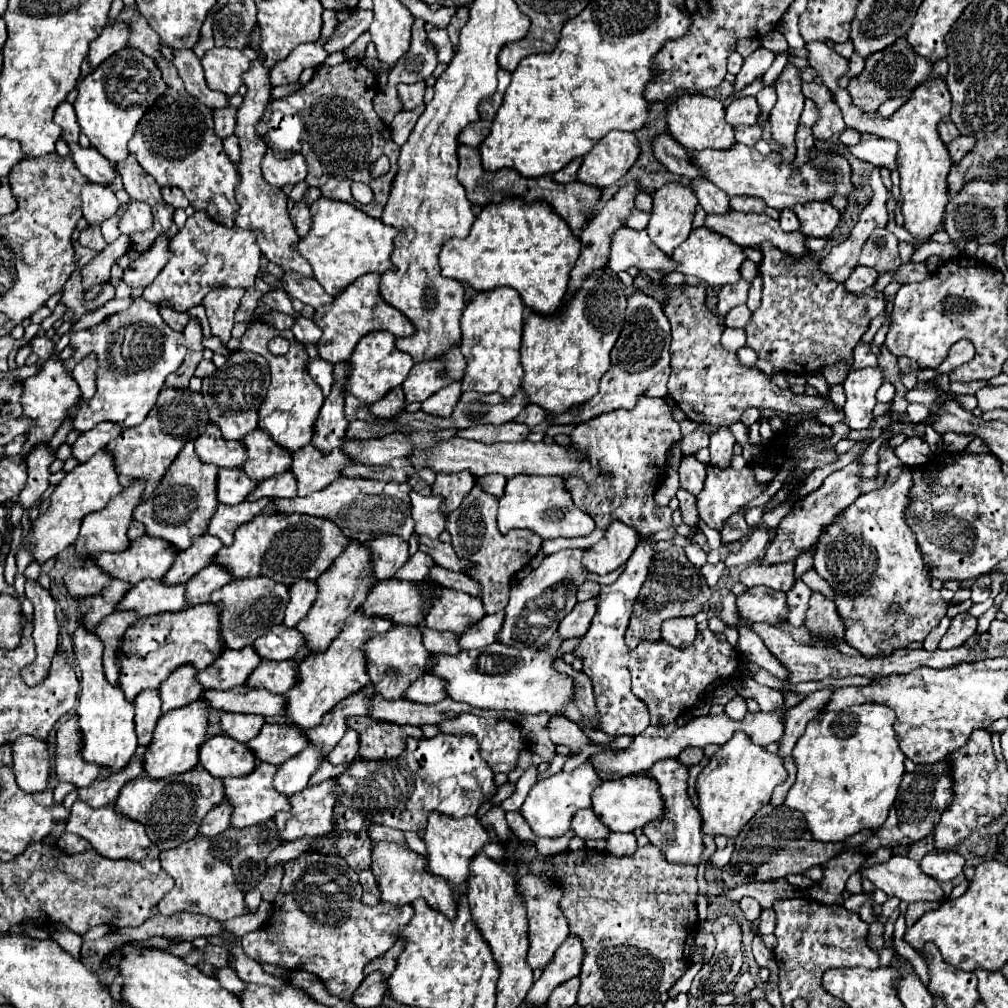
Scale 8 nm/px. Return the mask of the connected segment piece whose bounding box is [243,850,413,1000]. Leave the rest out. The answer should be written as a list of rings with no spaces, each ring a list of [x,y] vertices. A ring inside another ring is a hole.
[[[303,852],[299,858],[285,862],[285,876],[281,882],[281,890],[273,902],[273,916],[265,926],[261,926],[255,932],[249,932],[243,938],[243,950],[249,958],[257,960],[259,964],[279,964],[291,970],[307,970],[311,974],[317,974],[323,982],[327,982],[327,988],[333,996],[341,1000],[351,1000],[355,990],[363,982],[363,968],[373,958],[385,954],[395,942],[397,932],[411,920],[413,906],[405,904],[403,908],[389,906],[379,902],[377,906],[365,906],[361,902],[363,890],[355,874],[345,874],[347,862],[335,854],[321,854],[321,852]],[[377,914],[389,914],[391,916],[391,932],[377,930],[373,926],[373,918]]]

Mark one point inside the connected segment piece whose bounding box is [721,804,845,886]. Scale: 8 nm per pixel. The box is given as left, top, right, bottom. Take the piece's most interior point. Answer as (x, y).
(775, 842)

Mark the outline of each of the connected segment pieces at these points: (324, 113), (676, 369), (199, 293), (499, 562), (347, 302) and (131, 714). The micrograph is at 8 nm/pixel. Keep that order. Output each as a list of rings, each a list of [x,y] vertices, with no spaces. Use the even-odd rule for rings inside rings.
[[[351,60],[331,68],[319,66],[313,78],[321,80],[311,80],[307,86],[303,86],[291,96],[271,100],[265,110],[265,118],[261,118],[263,122],[261,126],[257,126],[257,130],[261,130],[267,144],[275,152],[301,152],[309,166],[307,184],[321,188],[323,196],[331,200],[349,202],[367,212],[369,216],[381,218],[393,176],[397,172],[399,146],[391,140],[387,124],[373,110],[373,98],[379,90],[377,76],[375,72],[367,70],[363,62]],[[383,154],[389,156],[391,170],[375,180],[369,176],[367,168],[377,156]],[[353,180],[361,180],[371,186],[375,194],[375,200],[371,204],[363,206],[357,200],[353,200],[349,190]]]
[[[683,284],[681,288],[673,290],[669,294],[669,302],[663,306],[669,322],[671,322],[671,334],[673,334],[673,342],[671,342],[671,376],[667,382],[667,390],[669,394],[675,398],[675,402],[679,404],[679,408],[685,412],[685,416],[689,420],[695,422],[707,422],[707,424],[715,424],[715,426],[723,426],[723,424],[735,424],[739,422],[741,414],[755,406],[755,408],[773,408],[773,410],[781,410],[787,416],[815,416],[817,422],[833,426],[837,422],[845,420],[845,412],[843,408],[837,408],[831,398],[827,396],[807,396],[807,394],[793,394],[791,390],[781,390],[777,388],[767,374],[763,374],[757,368],[747,368],[741,366],[737,360],[737,354],[725,352],[721,348],[721,334],[725,330],[725,324],[721,318],[717,318],[715,314],[711,314],[705,306],[705,288],[703,286],[687,286]]]
[[[205,210],[195,212],[193,216],[187,218],[185,226],[173,236],[173,254],[167,260],[165,268],[161,270],[161,274],[145,288],[143,298],[153,302],[153,304],[165,304],[171,306],[177,312],[187,312],[191,306],[201,304],[201,300],[205,298],[205,294],[213,288],[219,286],[231,286],[231,288],[249,288],[253,286],[257,274],[259,274],[259,260],[261,260],[261,250],[257,246],[257,234],[253,230],[245,230],[245,228],[227,228],[219,222],[215,222],[213,218],[209,218],[209,214]]]
[[[477,482],[473,490],[465,496],[461,506],[449,514],[447,532],[451,532],[453,548],[461,558],[469,558],[473,562],[473,570],[469,576],[481,582],[481,600],[487,614],[503,612],[509,602],[509,578],[513,578],[529,560],[539,552],[541,538],[533,530],[511,530],[501,534],[497,528],[497,496],[483,490]]]
[[[365,274],[365,278],[357,278],[351,286],[345,288],[341,296],[335,298],[333,306],[323,306],[315,310],[315,324],[323,330],[323,338],[317,346],[319,356],[331,364],[345,362],[353,354],[357,342],[375,330],[387,330],[395,336],[411,336],[415,334],[415,324],[401,314],[401,310],[395,310],[383,298],[379,296],[379,276],[377,274]]]
[[[83,624],[73,634],[75,644],[75,658],[81,666],[81,694],[79,694],[79,726],[83,732],[83,756],[87,762],[95,762],[101,766],[121,770],[137,750],[137,736],[135,736],[135,704],[129,702],[119,686],[107,682],[103,672],[103,642],[97,634],[89,632]]]

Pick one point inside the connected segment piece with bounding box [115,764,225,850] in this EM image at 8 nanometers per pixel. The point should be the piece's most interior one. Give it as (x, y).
(171, 809)

